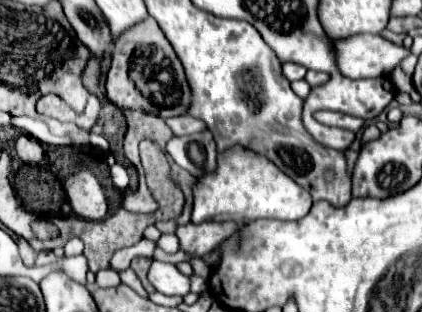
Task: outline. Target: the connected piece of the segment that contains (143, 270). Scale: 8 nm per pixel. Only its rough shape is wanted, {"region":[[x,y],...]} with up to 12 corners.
{"region":[[135,258],[131,262],[135,274],[147,292],[155,292],[147,278],[151,260]]}

